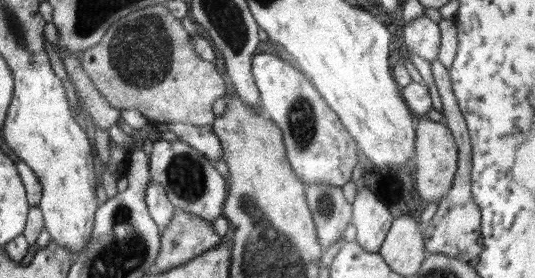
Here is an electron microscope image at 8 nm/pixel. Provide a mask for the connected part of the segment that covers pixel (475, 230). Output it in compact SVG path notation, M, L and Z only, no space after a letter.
M438 59L430 62L430 64L443 103L443 122L450 129L458 150L458 164L451 190L447 192L445 198L441 198L441 201L438 202L439 207L433 219L425 224L427 228L422 233L423 241L429 254L443 253L469 262L483 251L482 244L478 242L479 236L481 236L482 214L471 191L472 146L466 121L452 89L449 71Z

